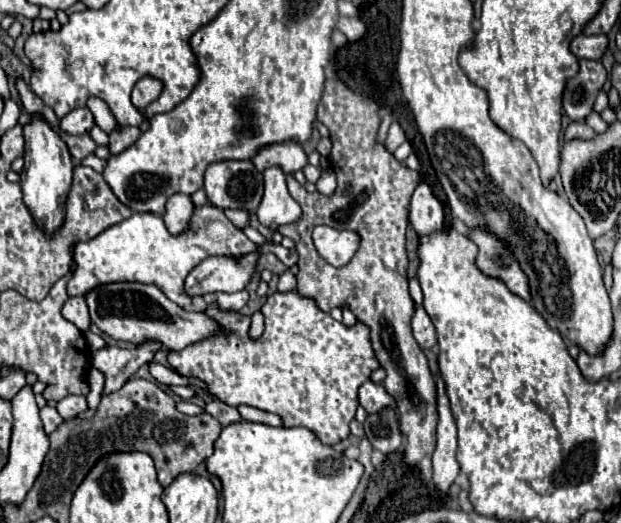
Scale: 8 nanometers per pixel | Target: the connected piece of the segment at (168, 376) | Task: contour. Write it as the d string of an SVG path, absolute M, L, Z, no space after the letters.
M151 362L151 364L149 364L149 370L151 370L151 376L153 376L157 382L161 382L161 384L169 384L169 386L175 386L175 384L195 384L195 386L199 386L199 388L205 390L205 384L201 384L199 380L181 378L177 372L173 372L173 370L169 370L169 368L161 366L161 364Z

